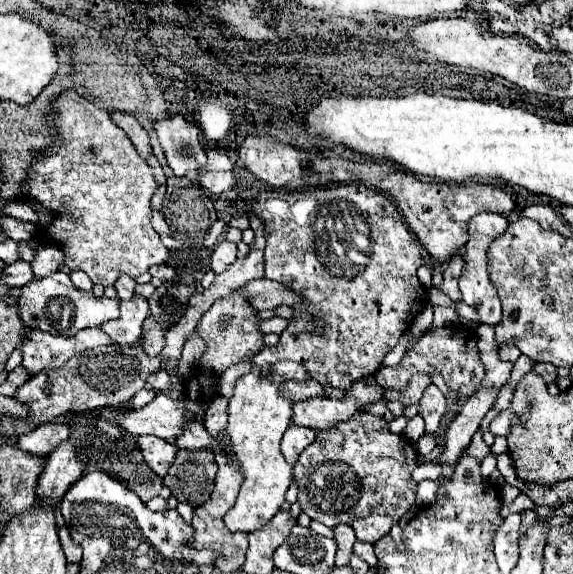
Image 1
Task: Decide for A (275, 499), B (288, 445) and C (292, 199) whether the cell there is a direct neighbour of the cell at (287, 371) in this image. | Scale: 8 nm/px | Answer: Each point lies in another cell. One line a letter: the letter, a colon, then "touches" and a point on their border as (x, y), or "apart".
A: touches (275, 380)
B: apart
C: touches (295, 362)

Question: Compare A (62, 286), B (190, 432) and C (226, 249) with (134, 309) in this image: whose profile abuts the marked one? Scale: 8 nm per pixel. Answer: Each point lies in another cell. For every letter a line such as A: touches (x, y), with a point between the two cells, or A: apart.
A: touches (113, 319)
B: apart
C: apart

